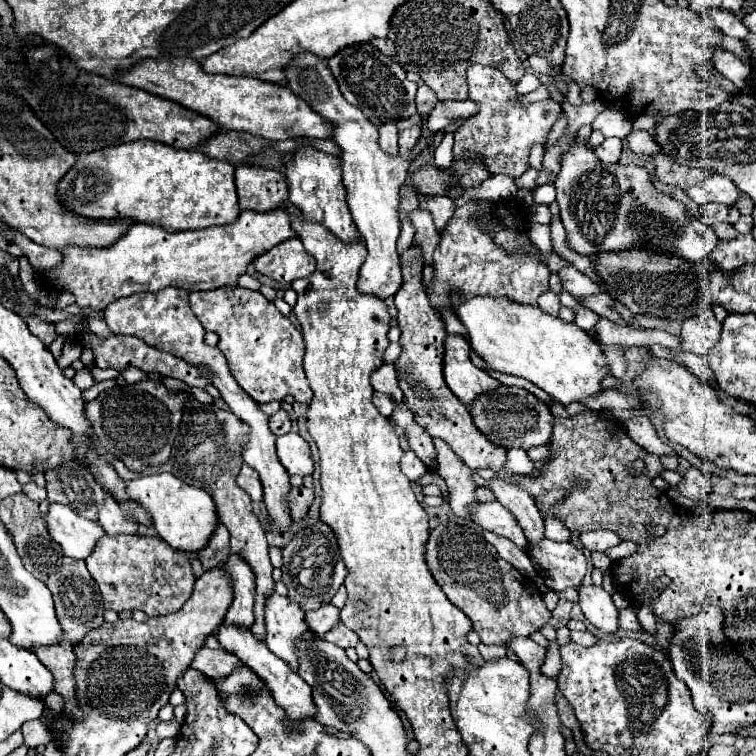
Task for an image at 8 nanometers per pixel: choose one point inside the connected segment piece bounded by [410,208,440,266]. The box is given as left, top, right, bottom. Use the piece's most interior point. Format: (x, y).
(427, 237)

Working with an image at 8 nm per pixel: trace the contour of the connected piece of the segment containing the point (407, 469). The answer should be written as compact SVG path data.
M406 450L402 460L400 460L400 466L402 466L402 472L408 476L408 480L420 480L424 474L426 474L426 466L422 464L422 460L412 452L412 450Z

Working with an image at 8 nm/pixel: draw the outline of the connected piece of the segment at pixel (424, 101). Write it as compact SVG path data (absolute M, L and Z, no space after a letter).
M422 84L422 86L418 86L418 94L416 94L416 108L418 108L418 114L422 116L422 118L426 118L428 114L430 114L430 110L434 108L434 104L436 104L436 94L426 86L426 84Z

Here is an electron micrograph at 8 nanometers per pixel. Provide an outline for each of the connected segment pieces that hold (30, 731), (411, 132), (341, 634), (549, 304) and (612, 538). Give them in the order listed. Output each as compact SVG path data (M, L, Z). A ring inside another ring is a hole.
M32 720L32 722L26 722L22 726L22 732L24 732L24 744L28 748L36 748L40 744L48 744L52 740L50 736L50 730L46 728L46 724L42 720Z
M420 124L410 126L408 130L400 130L400 134L398 134L398 144L400 144L400 154L402 154L402 156L410 156L410 150L412 150L414 144L420 140L420 134L422 134L422 126L420 126Z
M338 622L324 638L328 642L340 646L340 648L348 648L348 646L356 646L358 644L358 636L350 628L346 628L342 622Z
M548 290L542 298L538 298L538 304L542 304L546 310L550 310L550 314L558 314L558 310L560 310L558 294L554 294L552 290Z
M594 530L594 532L584 532L580 536L584 548L588 548L590 552L592 550L598 550L598 552L606 552L608 548L620 544L620 538L616 532L610 532L610 530Z

